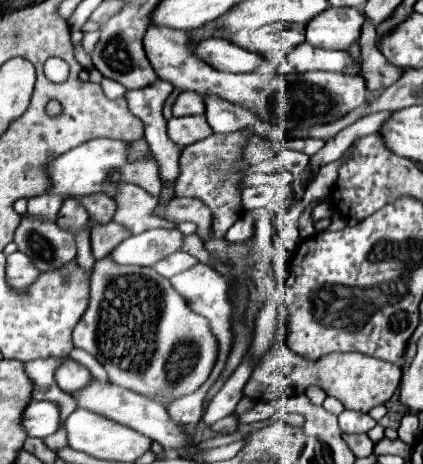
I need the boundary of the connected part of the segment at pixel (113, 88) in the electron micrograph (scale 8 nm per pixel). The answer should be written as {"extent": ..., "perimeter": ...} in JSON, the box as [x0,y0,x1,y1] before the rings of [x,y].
{"extent":[100,79,126,99],"perimeter":[[[102,79],[100,85],[102,85],[102,91],[104,91],[106,95],[110,95],[110,99],[116,99],[116,97],[120,97],[120,95],[126,93],[126,89],[124,89],[120,83],[110,81],[110,79]]]}

